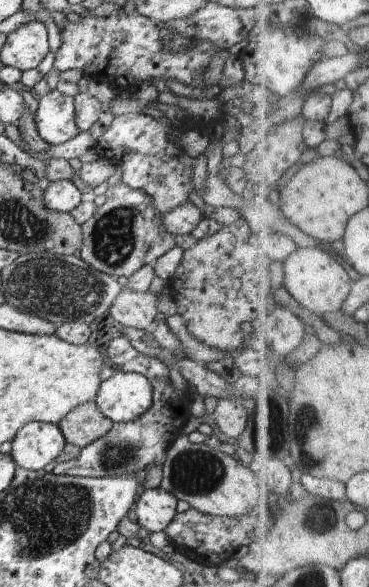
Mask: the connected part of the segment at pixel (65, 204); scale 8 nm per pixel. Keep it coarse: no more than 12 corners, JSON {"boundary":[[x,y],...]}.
{"boundary":[[57,180],[43,192],[43,203],[70,211],[85,198],[71,180]]}

